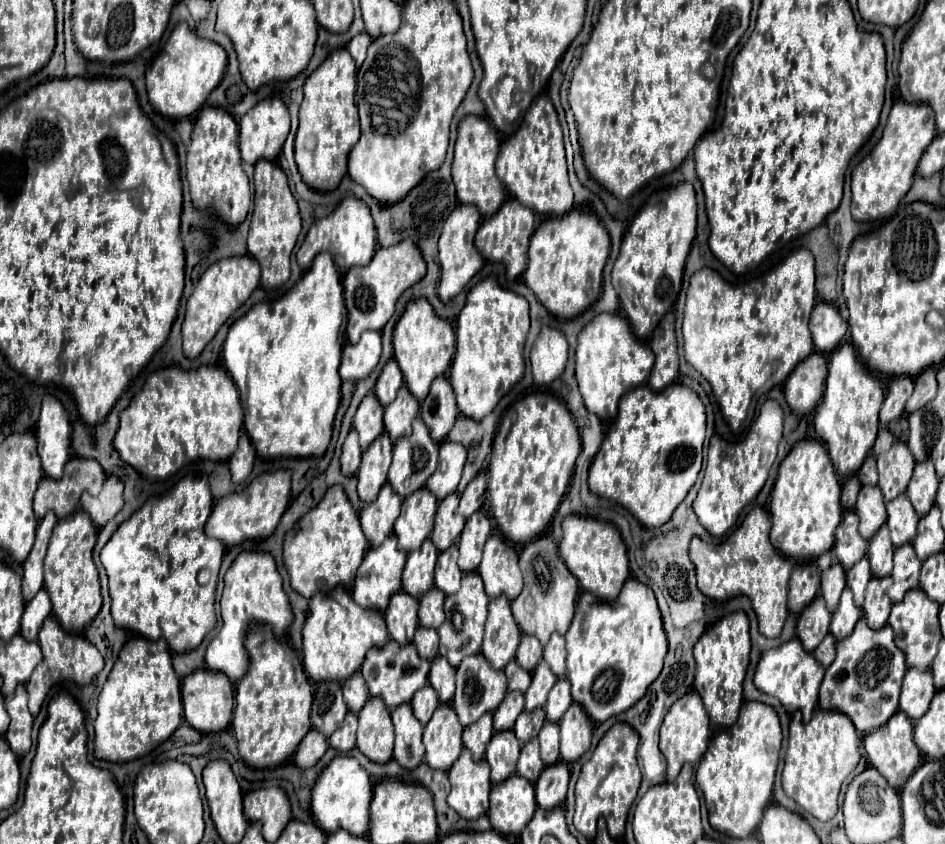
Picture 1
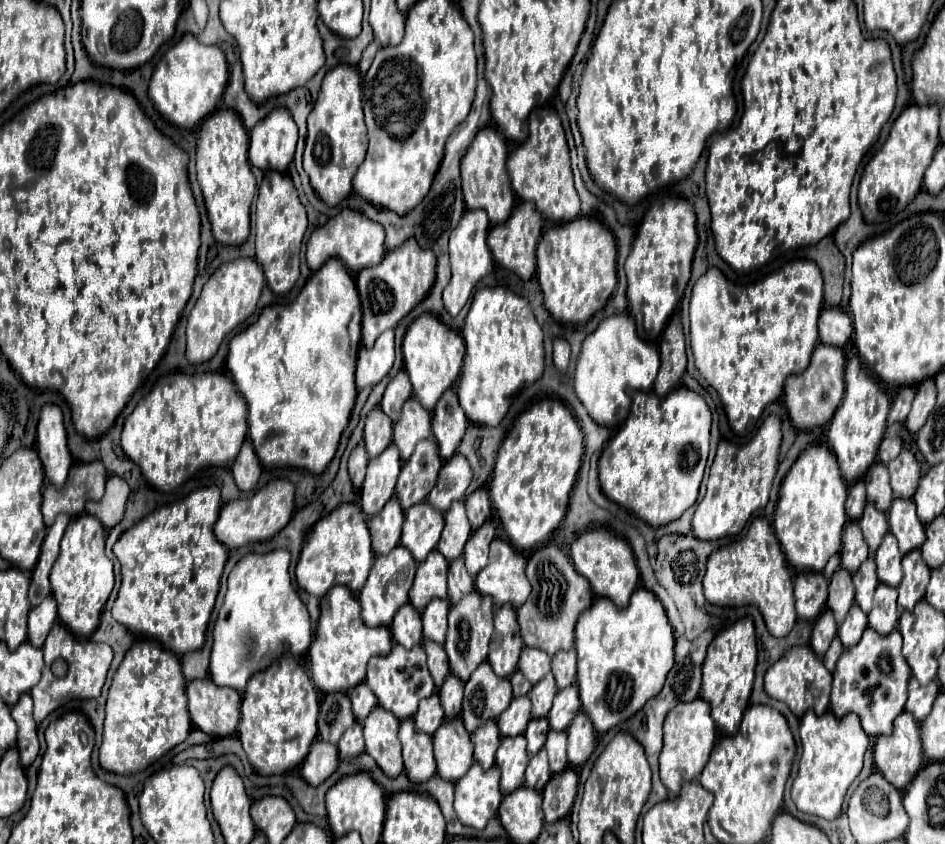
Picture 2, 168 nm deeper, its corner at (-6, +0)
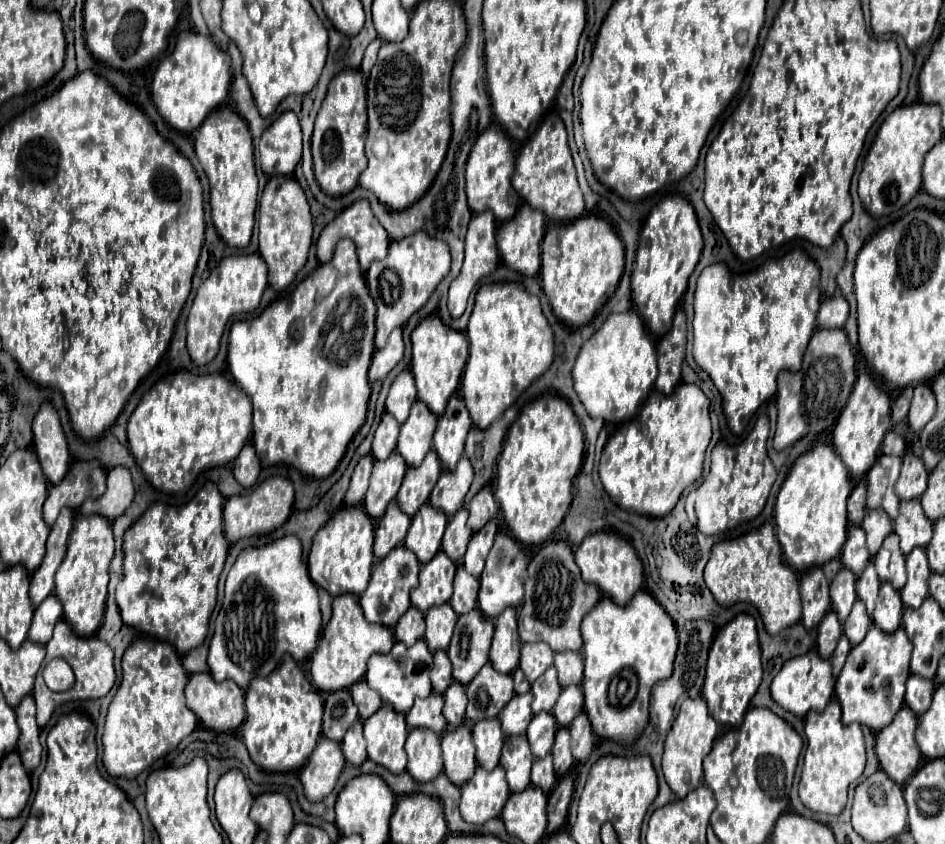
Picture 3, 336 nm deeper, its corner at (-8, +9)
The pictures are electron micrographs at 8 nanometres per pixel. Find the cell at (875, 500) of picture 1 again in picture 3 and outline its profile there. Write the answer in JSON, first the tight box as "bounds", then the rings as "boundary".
{"bounds":[862,509,892,555],"boundary":[[[868,509],[862,521],[862,529],[866,531],[868,537],[868,551],[876,555],[886,535],[892,533],[892,519],[882,509]]]}

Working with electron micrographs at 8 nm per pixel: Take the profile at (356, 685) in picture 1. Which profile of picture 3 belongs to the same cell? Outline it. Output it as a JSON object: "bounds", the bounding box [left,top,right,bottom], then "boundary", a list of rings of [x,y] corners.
{"bounds":[350,679,382,719],"boundary":[[[364,679],[358,681],[358,683],[354,683],[350,687],[350,693],[352,693],[352,699],[354,699],[358,711],[360,711],[360,719],[368,719],[382,705],[380,695],[376,695],[376,691],[372,691]]]}

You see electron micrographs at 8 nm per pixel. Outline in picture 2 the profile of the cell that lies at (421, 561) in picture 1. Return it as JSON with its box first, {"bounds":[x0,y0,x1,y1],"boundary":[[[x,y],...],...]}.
{"bounds":[410,550,448,612],"boundary":[[[438,550],[430,552],[430,556],[422,564],[418,564],[418,572],[410,588],[410,604],[422,612],[430,600],[434,598],[444,600],[448,596],[446,574],[448,574],[446,558]]]}

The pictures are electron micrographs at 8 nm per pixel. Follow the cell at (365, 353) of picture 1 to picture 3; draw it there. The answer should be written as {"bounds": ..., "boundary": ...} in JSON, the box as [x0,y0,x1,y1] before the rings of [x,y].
{"bounds":[368,327,404,381],"boundary":[[[396,327],[396,331],[390,333],[388,343],[384,349],[376,349],[372,355],[372,363],[368,369],[368,379],[376,381],[376,379],[384,379],[394,365],[402,359],[404,355],[404,343],[402,343],[402,329]]]}

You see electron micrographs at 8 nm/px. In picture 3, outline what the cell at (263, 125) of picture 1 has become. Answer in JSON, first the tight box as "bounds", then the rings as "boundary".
{"bounds":[260,111,302,175],"boundary":[[[292,111],[282,113],[260,137],[260,165],[266,175],[292,175],[302,157],[302,133]]]}

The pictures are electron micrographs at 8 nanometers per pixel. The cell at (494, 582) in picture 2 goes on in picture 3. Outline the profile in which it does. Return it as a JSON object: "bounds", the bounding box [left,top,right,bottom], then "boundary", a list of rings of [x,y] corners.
{"bounds":[478,533,528,617],"boundary":[[[498,533],[494,547],[486,559],[486,567],[480,575],[480,591],[478,591],[478,609],[488,615],[488,617],[496,617],[500,615],[500,611],[504,611],[504,607],[520,607],[524,601],[524,583],[528,579],[526,573],[526,565],[528,559],[520,547],[520,543],[516,539],[512,539],[506,533]]]}

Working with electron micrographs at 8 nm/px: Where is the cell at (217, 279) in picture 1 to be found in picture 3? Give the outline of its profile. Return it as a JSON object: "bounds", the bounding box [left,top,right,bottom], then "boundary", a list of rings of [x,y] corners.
{"bounds":[188,253,268,363],"boundary":[[[258,253],[224,257],[210,277],[200,285],[192,309],[188,313],[188,351],[194,363],[210,363],[220,347],[222,333],[232,315],[250,313],[260,305],[262,293],[268,287],[268,267]]]}

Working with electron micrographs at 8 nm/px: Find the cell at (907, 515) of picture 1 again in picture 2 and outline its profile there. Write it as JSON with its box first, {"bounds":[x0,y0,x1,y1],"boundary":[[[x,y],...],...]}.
{"bounds":[888,498,926,554],"boundary":[[[896,498],[888,510],[890,532],[896,536],[900,544],[900,552],[906,554],[914,548],[920,548],[926,540],[924,524],[916,516],[916,506],[912,500]]]}

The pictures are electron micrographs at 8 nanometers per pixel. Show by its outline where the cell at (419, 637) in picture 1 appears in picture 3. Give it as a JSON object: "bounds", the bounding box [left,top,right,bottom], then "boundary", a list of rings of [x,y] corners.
{"bounds":[430,651,452,693],"boundary":[[[434,651],[434,669],[430,679],[436,693],[444,693],[448,683],[452,683],[452,663],[446,651]]]}

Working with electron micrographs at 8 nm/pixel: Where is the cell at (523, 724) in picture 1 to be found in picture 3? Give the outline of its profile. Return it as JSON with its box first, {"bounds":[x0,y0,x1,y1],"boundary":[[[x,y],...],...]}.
{"bounds":[526,711,558,757],"boundary":[[[542,711],[542,713],[532,717],[528,731],[526,731],[526,737],[530,741],[534,757],[544,757],[546,753],[550,753],[556,729],[558,729],[558,725],[556,725],[556,719],[552,713]]]}

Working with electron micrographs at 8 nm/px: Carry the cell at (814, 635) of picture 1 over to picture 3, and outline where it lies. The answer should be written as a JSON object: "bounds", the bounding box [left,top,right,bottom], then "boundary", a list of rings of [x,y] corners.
{"bounds":[818,611,842,657],"boundary":[[[828,611],[818,625],[818,651],[824,657],[830,657],[838,639],[842,635],[842,625],[834,611]]]}

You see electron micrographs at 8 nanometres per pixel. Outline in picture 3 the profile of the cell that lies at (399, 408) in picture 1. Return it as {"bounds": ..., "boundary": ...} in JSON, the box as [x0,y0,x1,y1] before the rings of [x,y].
{"bounds":[396,401,438,467],"boundary":[[[416,401],[410,409],[406,423],[400,427],[400,439],[396,449],[410,467],[418,467],[424,455],[432,449],[436,419],[438,417],[426,407],[426,403]]]}

